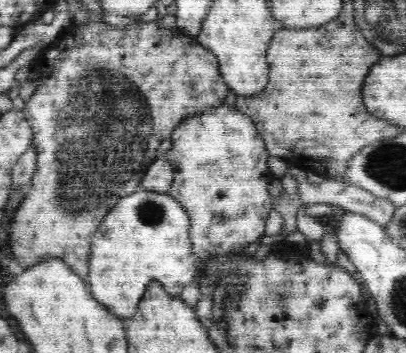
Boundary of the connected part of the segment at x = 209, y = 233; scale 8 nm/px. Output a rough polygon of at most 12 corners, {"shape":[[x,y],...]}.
{"shape":[[225,102],[175,127],[168,194],[194,256],[245,248],[273,211],[269,152]]}

